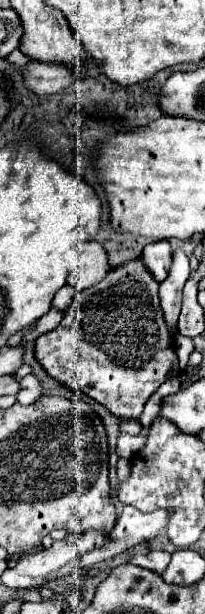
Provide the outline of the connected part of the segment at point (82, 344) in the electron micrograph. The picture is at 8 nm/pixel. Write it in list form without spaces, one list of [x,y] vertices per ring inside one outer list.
[[[132,259],[112,267],[100,283],[80,289],[74,295],[72,305],[64,311],[60,325],[34,341],[34,357],[52,379],[70,387],[78,395],[88,395],[118,419],[138,419],[154,391],[166,379],[180,373],[178,357],[158,299],[158,281],[142,259]]]

